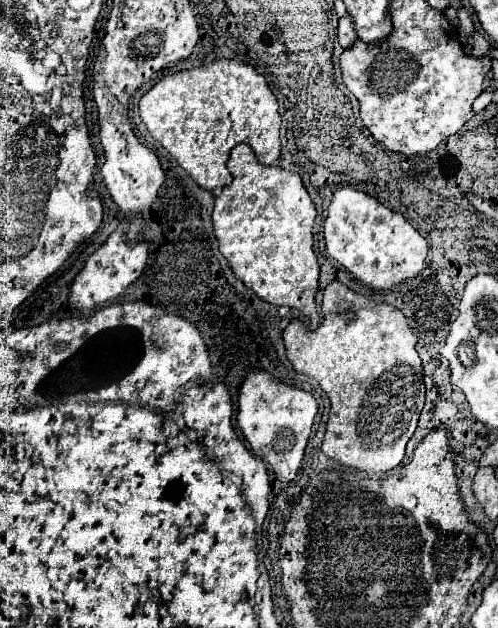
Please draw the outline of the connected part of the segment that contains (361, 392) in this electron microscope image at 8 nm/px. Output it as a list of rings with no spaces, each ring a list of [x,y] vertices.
[[[333,281],[325,287],[321,317],[323,321],[315,331],[309,331],[297,319],[291,321],[283,331],[285,355],[293,369],[297,373],[313,377],[331,399],[331,417],[327,419],[327,431],[321,451],[345,467],[365,471],[371,475],[387,473],[403,461],[407,441],[415,433],[419,413],[425,403],[423,367],[419,353],[415,351],[417,339],[405,315],[397,307],[387,303],[375,303],[365,295],[351,291],[339,281]]]

